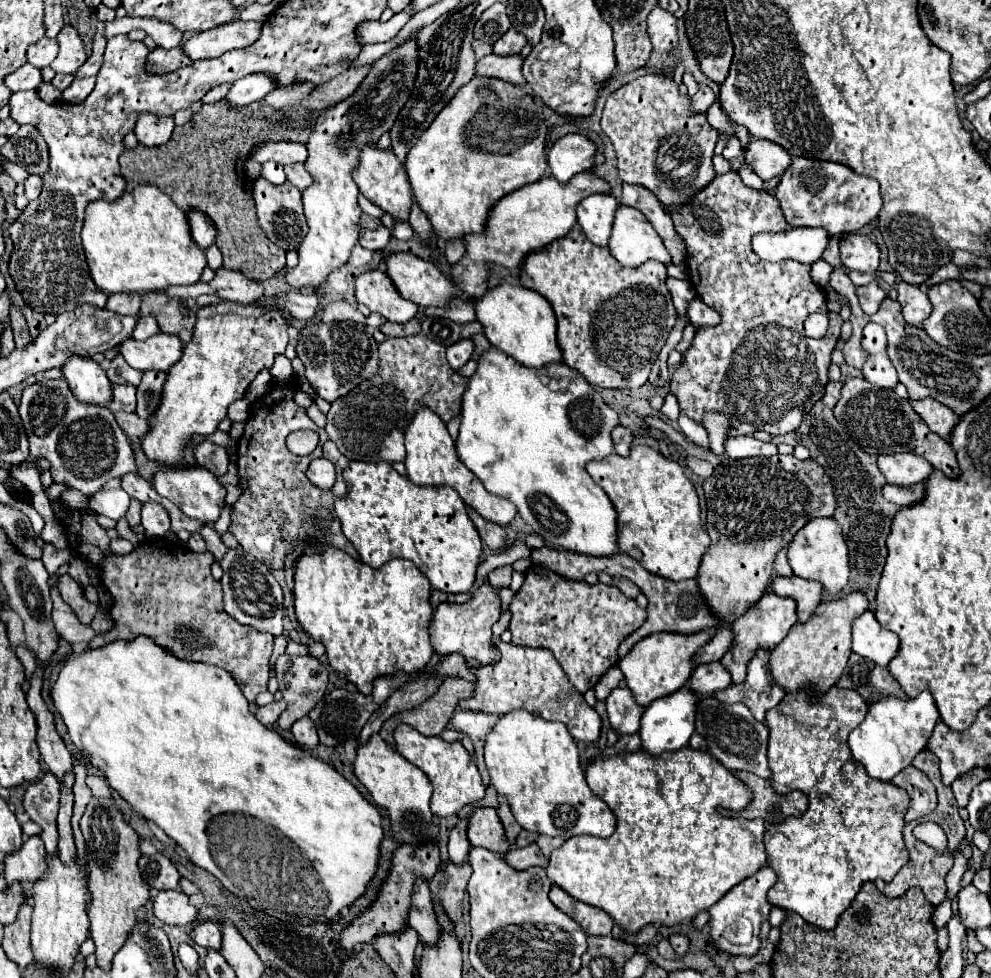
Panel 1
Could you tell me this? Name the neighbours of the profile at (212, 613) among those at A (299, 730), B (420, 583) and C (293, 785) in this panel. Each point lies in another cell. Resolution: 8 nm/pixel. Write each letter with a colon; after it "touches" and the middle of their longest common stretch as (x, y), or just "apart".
A: apart
B: apart
C: touches (178, 657)

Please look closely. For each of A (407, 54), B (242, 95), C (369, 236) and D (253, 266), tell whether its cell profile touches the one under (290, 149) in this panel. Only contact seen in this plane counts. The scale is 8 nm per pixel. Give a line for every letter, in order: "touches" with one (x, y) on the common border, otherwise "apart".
A: touches (307, 152)
B: apart
C: apart
D: touches (275, 141)

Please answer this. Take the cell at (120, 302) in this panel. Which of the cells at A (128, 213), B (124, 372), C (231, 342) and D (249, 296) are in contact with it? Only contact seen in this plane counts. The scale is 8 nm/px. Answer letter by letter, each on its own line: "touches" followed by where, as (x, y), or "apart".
A: touches (123, 292)
B: apart
C: apart
D: apart

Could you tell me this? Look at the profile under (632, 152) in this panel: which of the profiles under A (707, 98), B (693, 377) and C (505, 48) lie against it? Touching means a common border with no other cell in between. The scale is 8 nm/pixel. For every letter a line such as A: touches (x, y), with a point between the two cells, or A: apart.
A: touches (694, 109)
B: touches (691, 196)
C: apart

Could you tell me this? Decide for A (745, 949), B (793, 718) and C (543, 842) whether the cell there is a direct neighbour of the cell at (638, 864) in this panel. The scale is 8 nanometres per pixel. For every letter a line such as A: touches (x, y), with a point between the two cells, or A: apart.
A: touches (735, 885)
B: touches (764, 845)
C: touches (555, 849)

